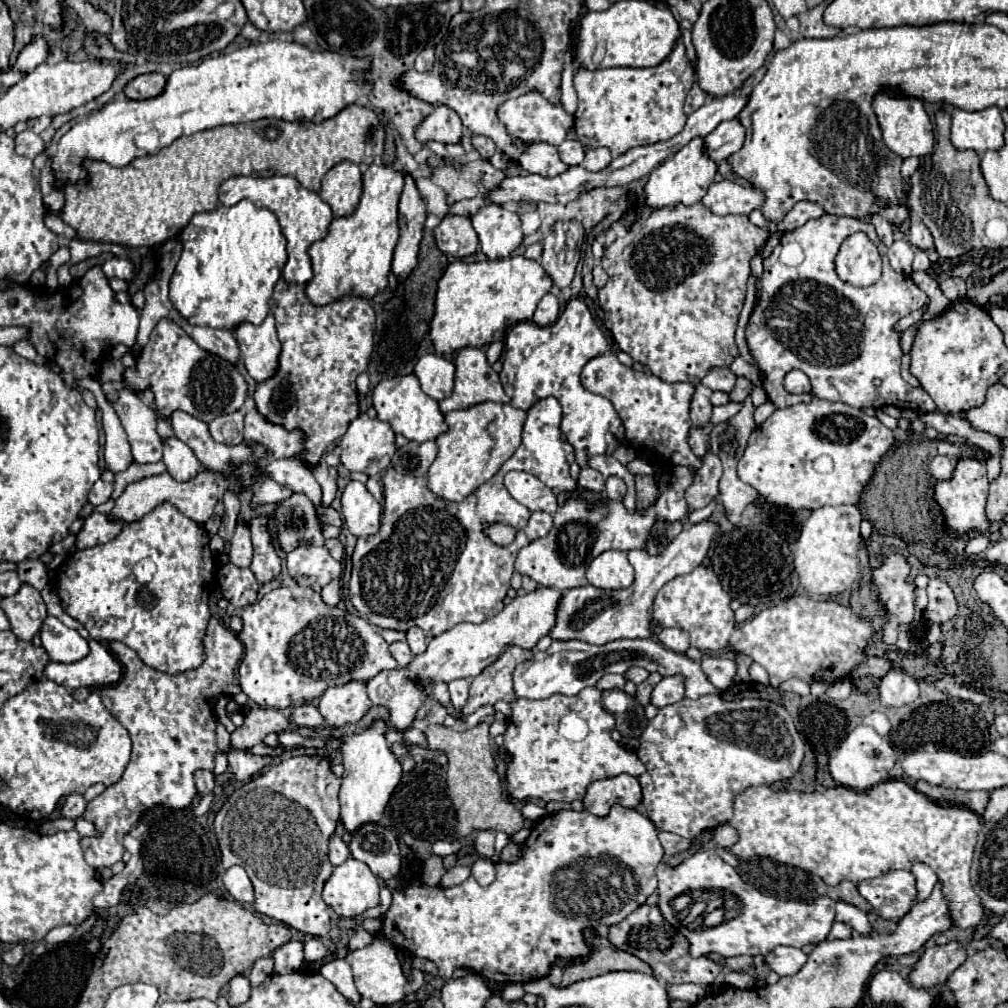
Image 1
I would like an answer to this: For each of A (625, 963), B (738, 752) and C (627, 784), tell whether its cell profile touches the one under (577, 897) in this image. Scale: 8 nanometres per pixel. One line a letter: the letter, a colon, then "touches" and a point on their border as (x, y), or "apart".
A: touches (583, 957)
B: touches (652, 822)
C: touches (609, 810)

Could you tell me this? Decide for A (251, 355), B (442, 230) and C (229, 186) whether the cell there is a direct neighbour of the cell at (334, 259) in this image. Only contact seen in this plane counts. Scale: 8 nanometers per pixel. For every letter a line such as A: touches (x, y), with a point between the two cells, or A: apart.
A: apart
B: apart
C: touches (311, 245)

